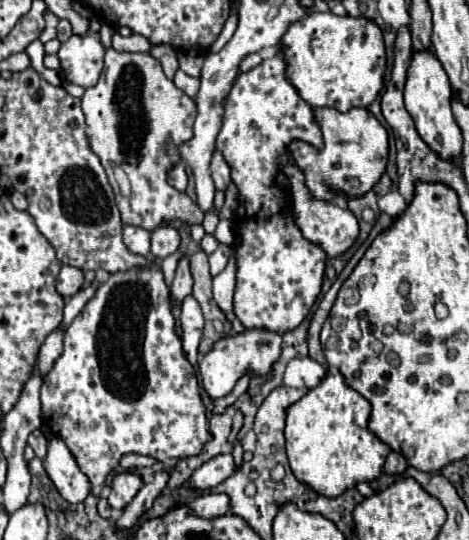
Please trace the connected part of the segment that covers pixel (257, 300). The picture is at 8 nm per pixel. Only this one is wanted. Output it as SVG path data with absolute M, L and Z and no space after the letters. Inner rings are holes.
M278 53L274 59L266 59L256 69L238 75L238 79L232 85L232 91L226 97L222 129L216 139L216 149L228 161L232 169L232 181L240 191L240 205L232 223L236 235L242 237L240 247L236 251L238 275L236 275L236 293L234 293L234 313L246 329L264 327L276 333L296 329L310 313L312 305L320 295L326 255L322 253L322 249L318 249L318 245L312 245L302 237L300 229L292 221L292 207L288 203L290 197L284 191L280 191L274 181L278 173L278 165L286 161L284 153L288 149L288 143L294 137L310 141L316 147L322 147L322 133L318 125L314 125L312 107L298 97L296 89L284 77L284 59L282 53Z

